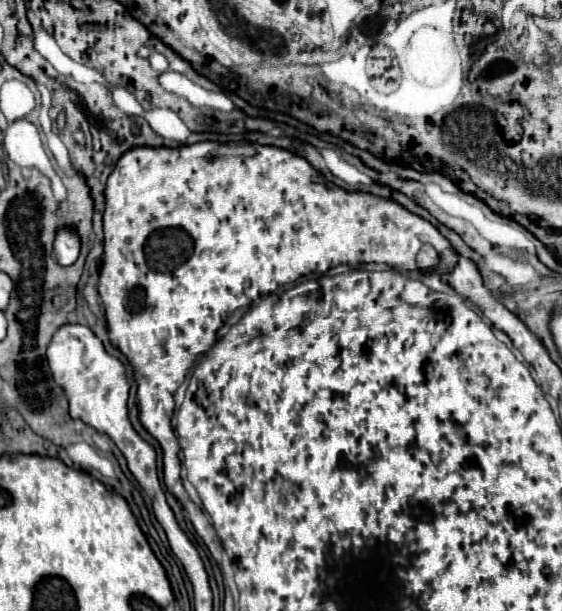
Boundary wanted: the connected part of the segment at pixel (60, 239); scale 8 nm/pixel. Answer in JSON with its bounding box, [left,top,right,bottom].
[53,226,81,266]

